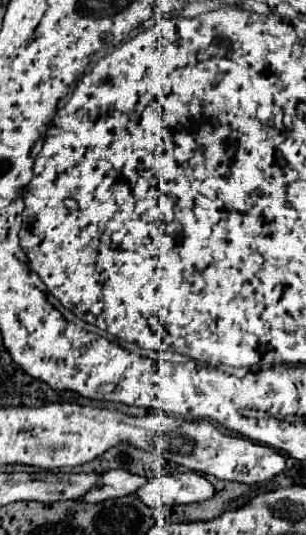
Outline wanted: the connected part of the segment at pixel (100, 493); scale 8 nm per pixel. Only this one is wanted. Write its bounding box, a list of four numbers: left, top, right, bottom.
[81,469,149,501]

